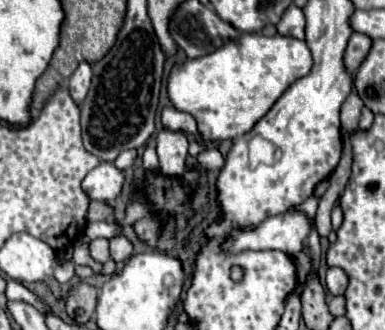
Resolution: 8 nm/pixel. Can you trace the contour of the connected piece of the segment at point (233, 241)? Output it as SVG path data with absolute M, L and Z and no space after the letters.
M286 212L266 218L254 230L234 230L224 242L224 250L232 254L244 250L282 250L298 256L306 250L306 238L312 228L314 224L304 212Z

